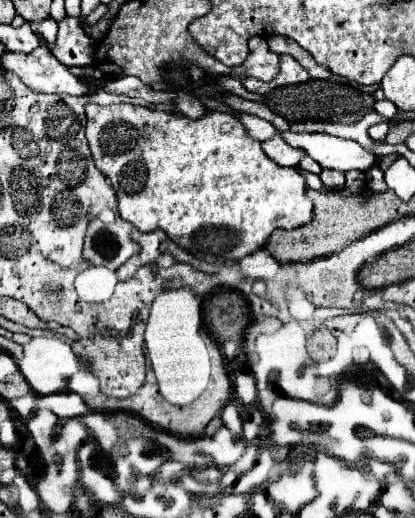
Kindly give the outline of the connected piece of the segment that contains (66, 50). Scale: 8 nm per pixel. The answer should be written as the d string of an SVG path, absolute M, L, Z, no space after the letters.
M66 16L58 22L58 36L55 44L47 44L57 60L65 66L85 66L93 62L93 40L79 28L77 18Z

